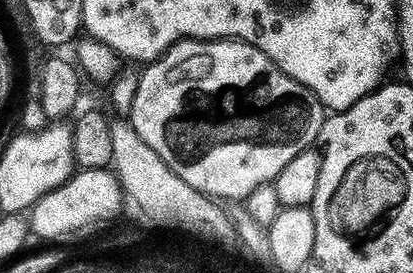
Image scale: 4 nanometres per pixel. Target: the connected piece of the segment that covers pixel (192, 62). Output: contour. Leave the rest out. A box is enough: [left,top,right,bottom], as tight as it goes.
[129,39,325,202]

